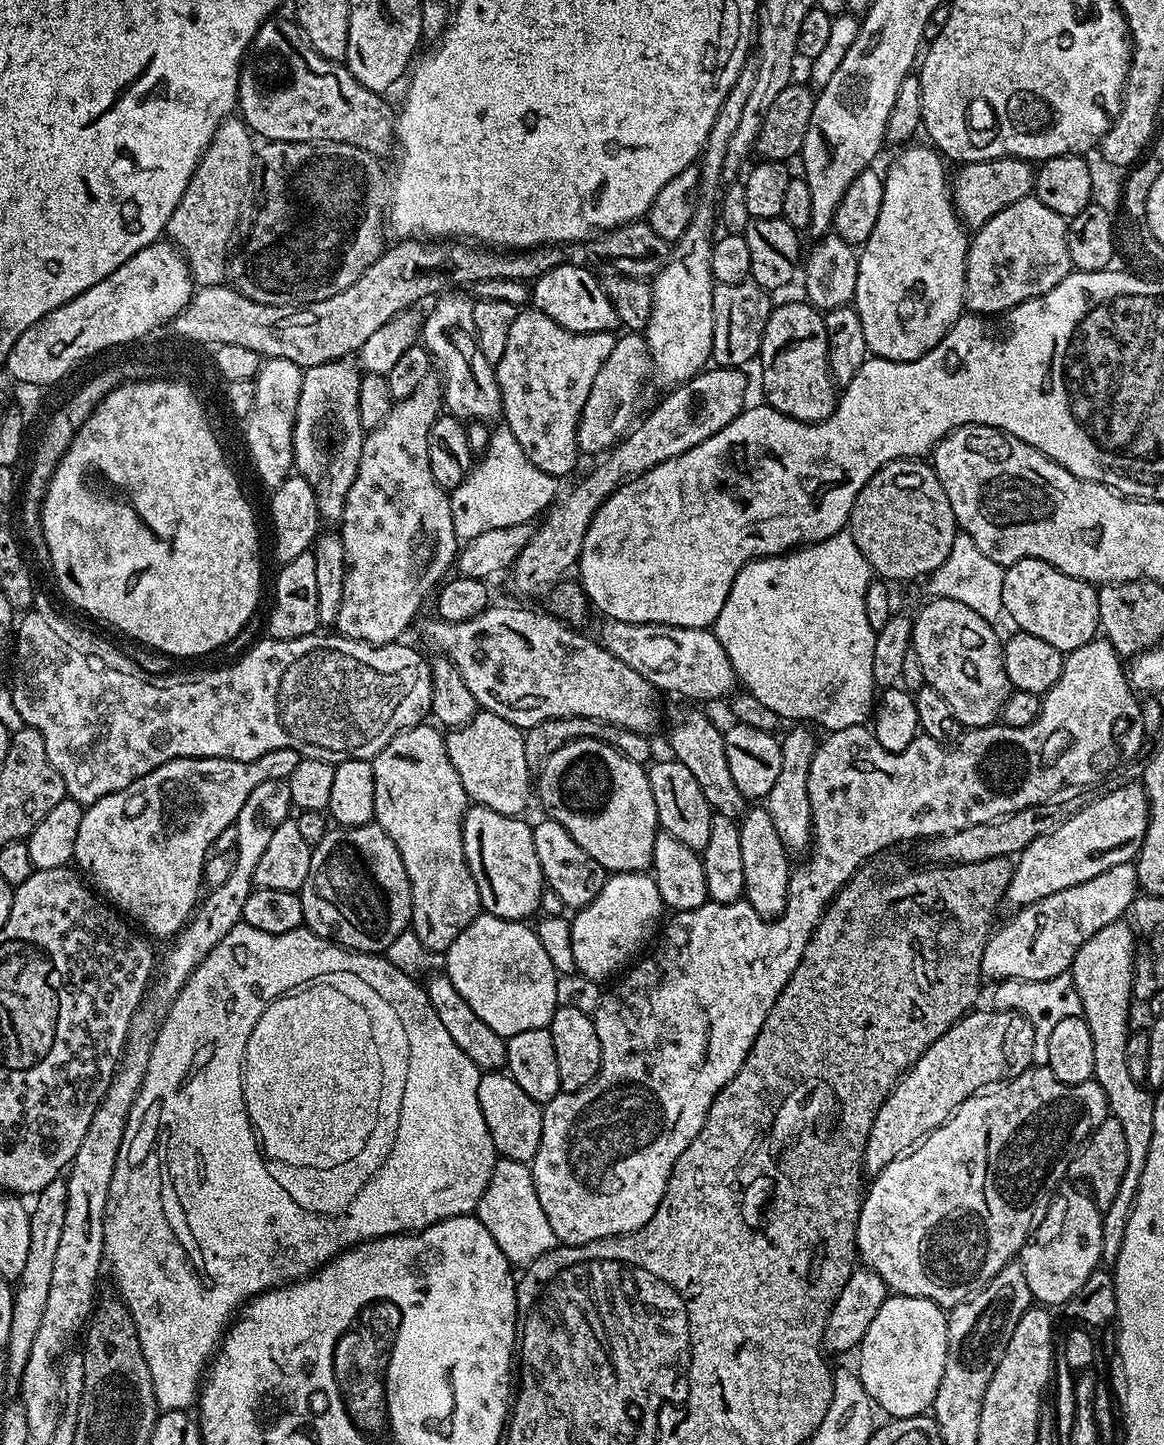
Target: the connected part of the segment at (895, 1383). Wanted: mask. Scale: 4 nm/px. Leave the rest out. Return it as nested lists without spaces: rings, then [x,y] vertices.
[[[889,1295],[858,1349],[858,1375],[873,1405],[892,1418],[927,1413],[946,1370],[947,1341],[948,1317],[939,1304],[926,1298]]]

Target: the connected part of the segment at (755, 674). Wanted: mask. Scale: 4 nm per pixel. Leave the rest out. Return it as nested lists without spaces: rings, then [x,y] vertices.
[[[846,530],[820,540],[817,544],[805,544],[791,552],[785,552],[783,556],[762,556],[759,560],[751,560],[745,564],[738,578],[734,578],[730,586],[726,606],[722,606],[722,614],[718,614],[714,631],[718,642],[722,642],[722,650],[726,650],[732,668],[736,671],[737,681],[741,685],[745,684],[743,687],[746,692],[758,698],[767,709],[772,710],[784,722],[821,724],[828,732],[846,730],[850,726],[859,724],[867,725],[873,715],[874,693],[877,691],[874,682],[874,642],[877,629],[872,628],[870,622],[866,622],[866,586],[872,579],[874,579],[872,568],[866,562],[862,550],[858,550],[854,538]]]

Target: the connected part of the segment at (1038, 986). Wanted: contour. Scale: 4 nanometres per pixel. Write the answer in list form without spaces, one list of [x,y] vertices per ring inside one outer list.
[[[1063,972],[1045,980],[1002,980],[995,987],[992,992],[991,1007],[998,1012],[1019,1012],[1031,1022],[1034,1030],[1034,1042],[1030,1045],[1031,1063],[1036,1066],[1047,1065],[1048,1043],[1054,1026],[1058,1026],[1062,1018],[1084,1015],[1082,998],[1078,998],[1078,990],[1074,986],[1071,975]]]

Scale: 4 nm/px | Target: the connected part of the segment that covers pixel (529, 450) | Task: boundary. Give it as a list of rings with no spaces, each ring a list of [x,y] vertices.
[[[535,310],[517,311],[514,326],[510,326],[510,338],[506,342],[506,351],[502,353],[502,358],[494,367],[496,369],[496,381],[500,387],[503,423],[510,430],[510,434],[514,434],[514,438],[518,438],[518,446],[522,446],[522,454],[526,454],[526,458],[530,458],[530,462],[534,462],[534,466],[538,466],[538,470],[557,478],[568,476],[575,470],[576,456],[578,457],[576,427],[580,421],[582,406],[586,406],[586,398],[590,398],[590,386],[594,386],[594,377],[598,375],[598,370],[602,370],[602,362],[606,362],[606,358],[610,358],[610,350],[614,350],[616,342],[617,337],[612,332],[571,332],[562,326],[558,326],[558,322],[554,322],[554,318],[550,318],[541,312]]]

